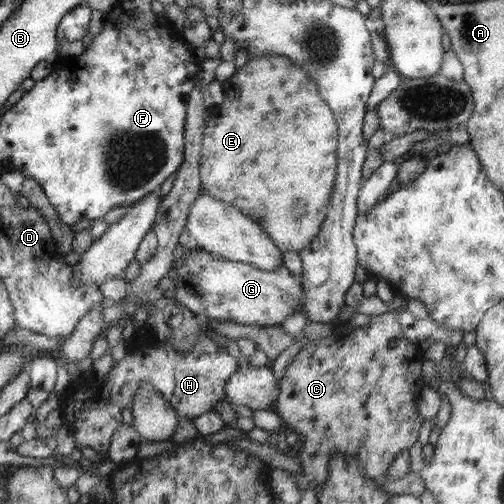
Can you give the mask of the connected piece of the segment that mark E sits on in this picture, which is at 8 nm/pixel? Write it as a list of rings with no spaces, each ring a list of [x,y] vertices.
[[[254,55],[250,58],[250,63],[241,68],[238,74],[225,84],[225,89],[224,102],[211,109],[210,120],[205,122],[199,160],[199,177],[204,186],[203,192],[210,193],[241,209],[267,231],[268,236],[275,241],[280,250],[300,252],[304,248],[311,247],[316,236],[322,230],[324,219],[327,218],[327,208],[330,206],[331,195],[334,194],[335,179],[338,178],[339,127],[338,121],[334,120],[334,110],[330,110],[330,105],[323,99],[316,81],[303,68],[300,68],[287,56],[282,55]]]

